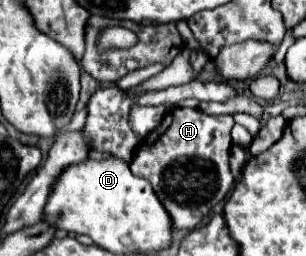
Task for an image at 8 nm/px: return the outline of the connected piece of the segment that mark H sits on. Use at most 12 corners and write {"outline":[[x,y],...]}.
{"outline":[[172,108],[138,146],[172,228],[232,188],[232,116]]}

